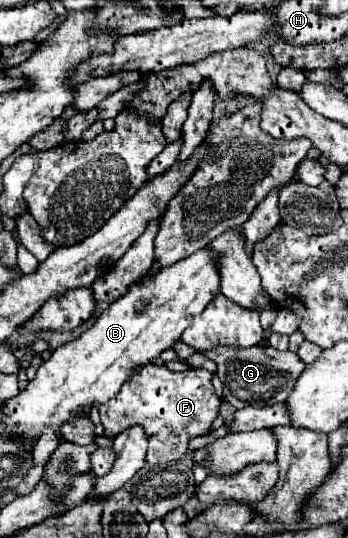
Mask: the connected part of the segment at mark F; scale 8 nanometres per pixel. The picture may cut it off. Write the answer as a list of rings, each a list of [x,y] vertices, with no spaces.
[[[155,363],[145,365],[133,381],[127,381],[113,401],[97,405],[101,411],[101,423],[105,435],[115,437],[129,425],[143,425],[149,437],[147,463],[167,463],[181,459],[189,447],[189,441],[211,431],[211,423],[219,413],[219,397],[211,383],[213,373],[207,369],[189,369],[183,373],[173,373],[167,367]]]

